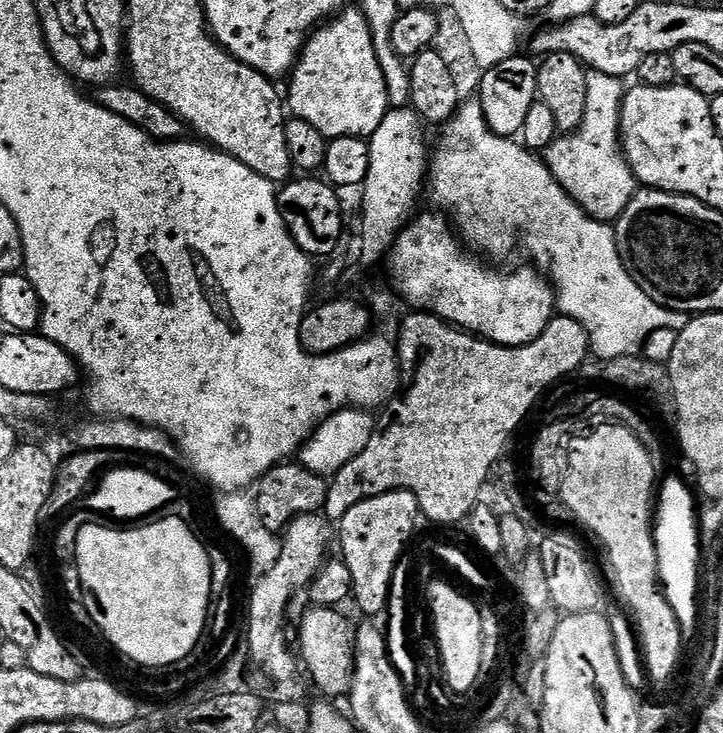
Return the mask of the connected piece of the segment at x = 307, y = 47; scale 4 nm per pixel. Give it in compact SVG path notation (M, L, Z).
M345 7L327 22L321 23L304 41L295 68L290 73L286 88L286 108L295 119L310 122L325 138L334 136L371 137L390 107L386 94L386 82L382 78L382 66L372 37L372 25L359 7Z

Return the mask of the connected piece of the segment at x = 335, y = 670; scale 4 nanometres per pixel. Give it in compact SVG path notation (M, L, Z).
M309 607L309 612L298 623L298 656L303 671L328 698L343 697L352 686L352 672L356 669L356 633L354 624L335 607Z

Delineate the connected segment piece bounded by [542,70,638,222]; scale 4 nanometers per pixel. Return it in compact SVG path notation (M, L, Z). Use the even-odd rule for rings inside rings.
M595 70L588 74L588 93L586 94L586 114L575 132L561 135L550 147L543 149L542 159L551 168L555 178L596 220L615 222L626 210L630 198L635 194L638 181L626 149L622 143L622 113L626 84L619 76L611 76Z

